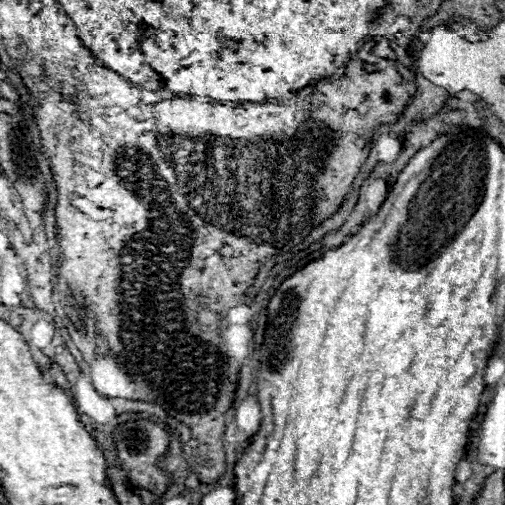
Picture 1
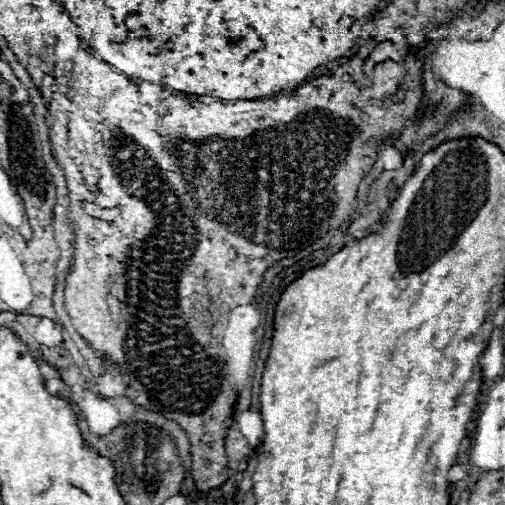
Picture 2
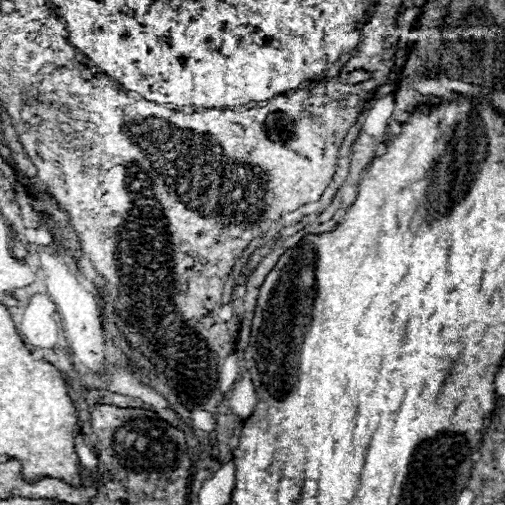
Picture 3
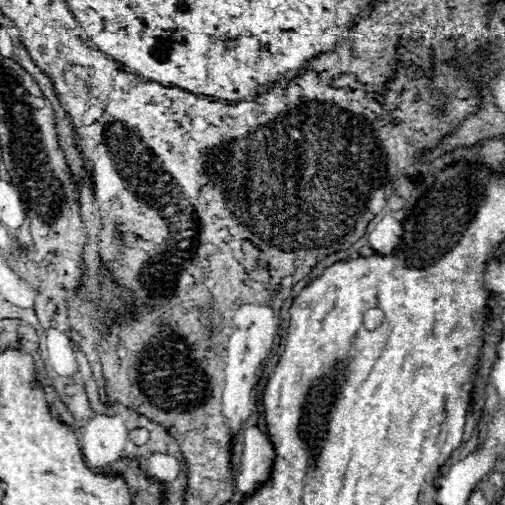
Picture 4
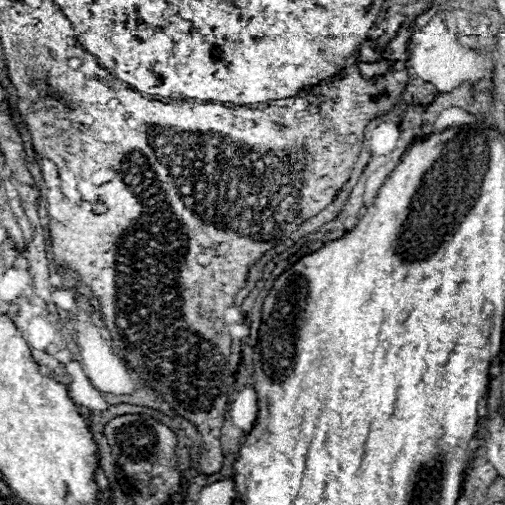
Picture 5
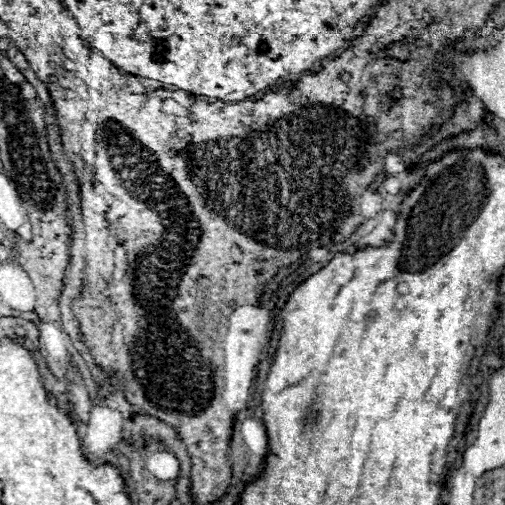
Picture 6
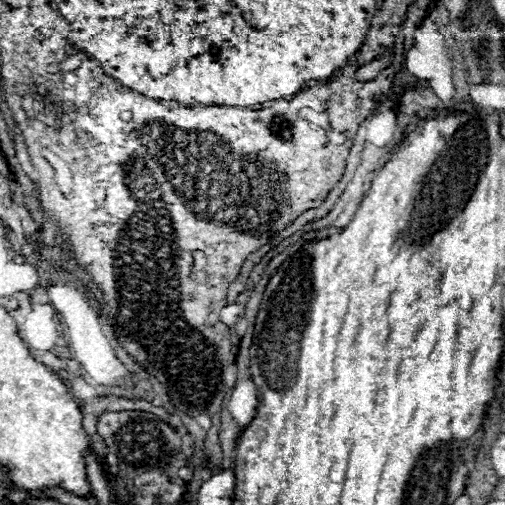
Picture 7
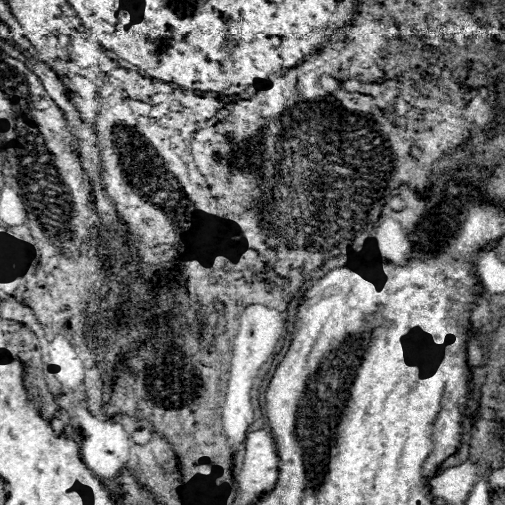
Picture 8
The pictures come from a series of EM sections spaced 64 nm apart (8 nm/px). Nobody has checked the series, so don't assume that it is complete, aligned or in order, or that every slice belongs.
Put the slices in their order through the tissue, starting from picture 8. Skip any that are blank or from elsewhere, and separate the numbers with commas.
8, 4, 6, 2, 1, 5, 7, 3

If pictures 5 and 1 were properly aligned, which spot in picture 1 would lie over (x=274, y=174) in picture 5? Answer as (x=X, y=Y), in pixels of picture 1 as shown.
(x=274, y=174)

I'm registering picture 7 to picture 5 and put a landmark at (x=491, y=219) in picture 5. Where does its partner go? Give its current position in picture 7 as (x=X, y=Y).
(x=491, y=219)

